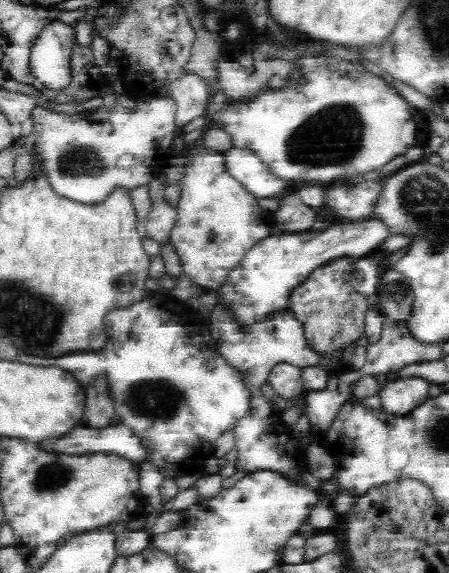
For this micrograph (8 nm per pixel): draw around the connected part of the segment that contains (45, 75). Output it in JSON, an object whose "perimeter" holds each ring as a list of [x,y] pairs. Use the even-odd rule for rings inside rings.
{"perimeter":[[[53,22],[39,37],[31,49],[31,72],[47,87],[65,86],[69,78],[70,48],[76,41],[73,27]]]}

